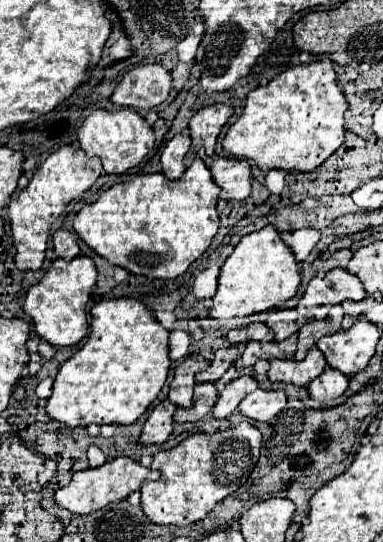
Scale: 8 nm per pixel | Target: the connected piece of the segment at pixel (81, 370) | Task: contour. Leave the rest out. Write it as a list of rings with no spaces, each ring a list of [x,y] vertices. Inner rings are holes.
[[[133,298],[103,300],[91,308],[91,334],[85,346],[73,354],[61,368],[53,384],[53,396],[47,400],[47,414],[67,426],[89,424],[133,424],[159,396],[171,368],[169,330],[165,330],[147,306]]]

